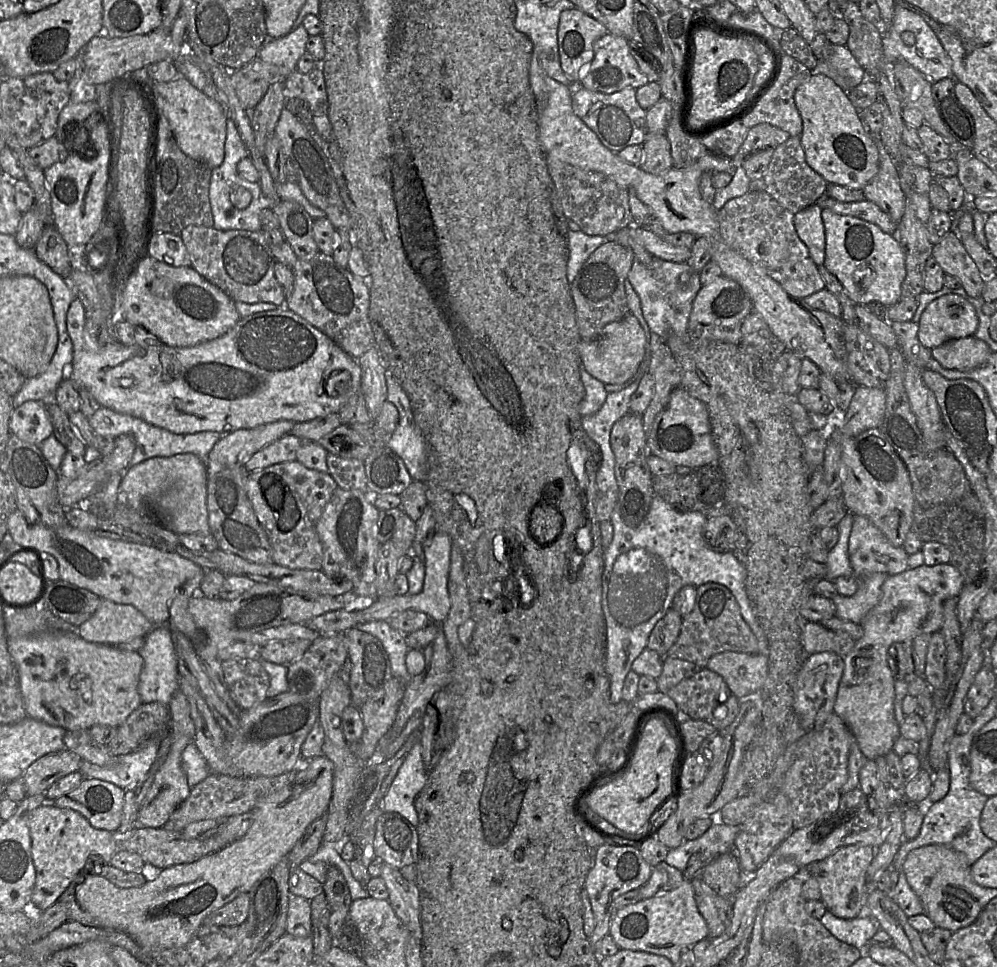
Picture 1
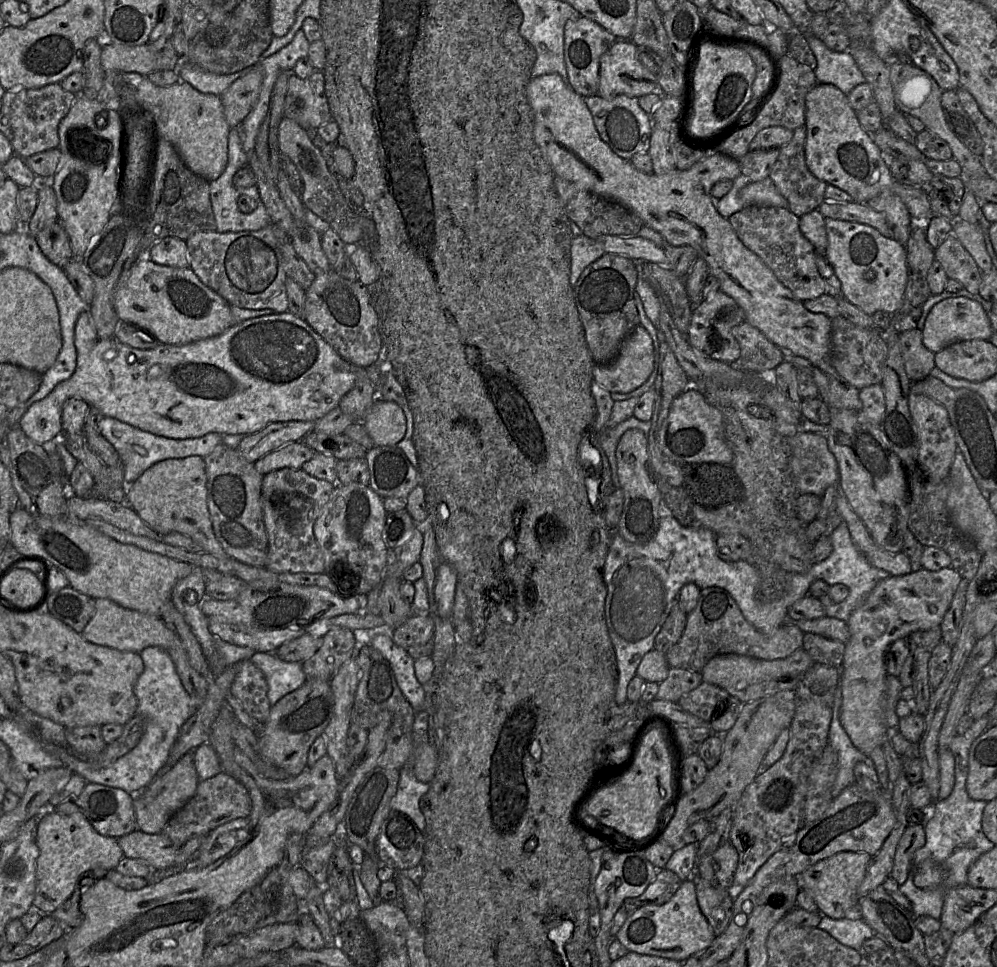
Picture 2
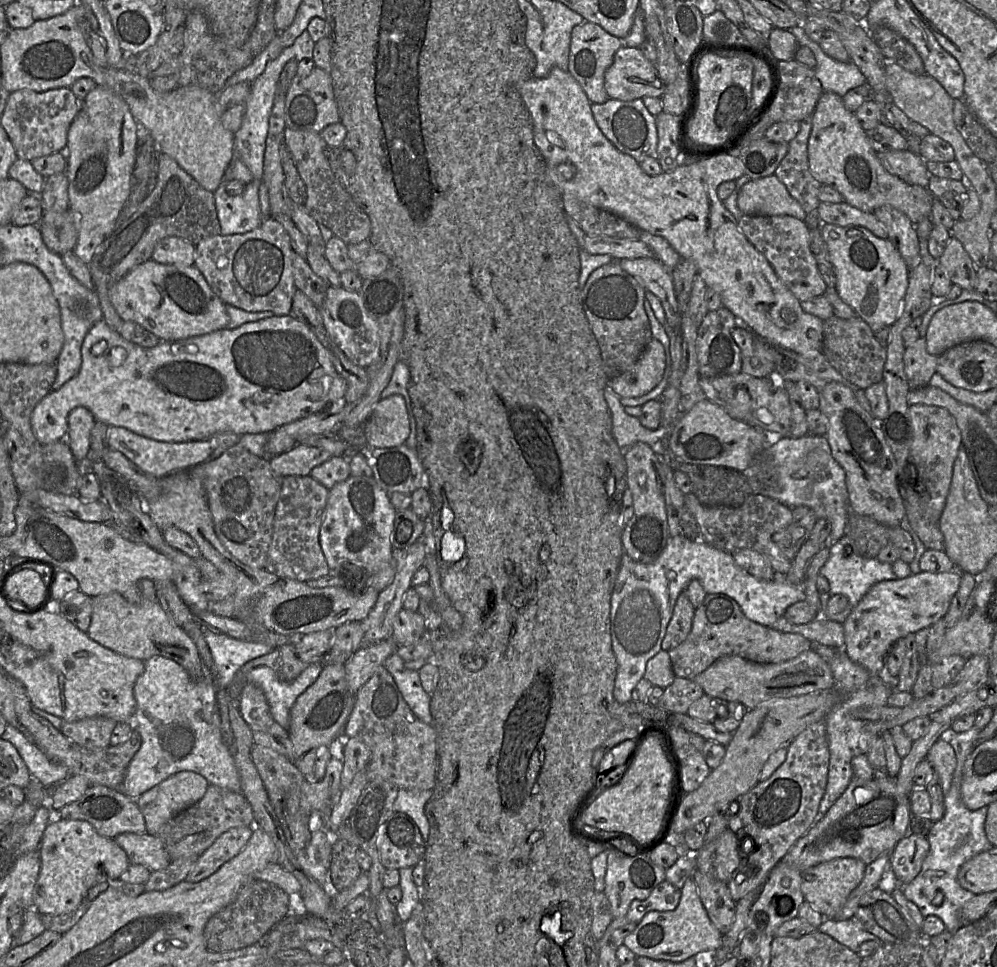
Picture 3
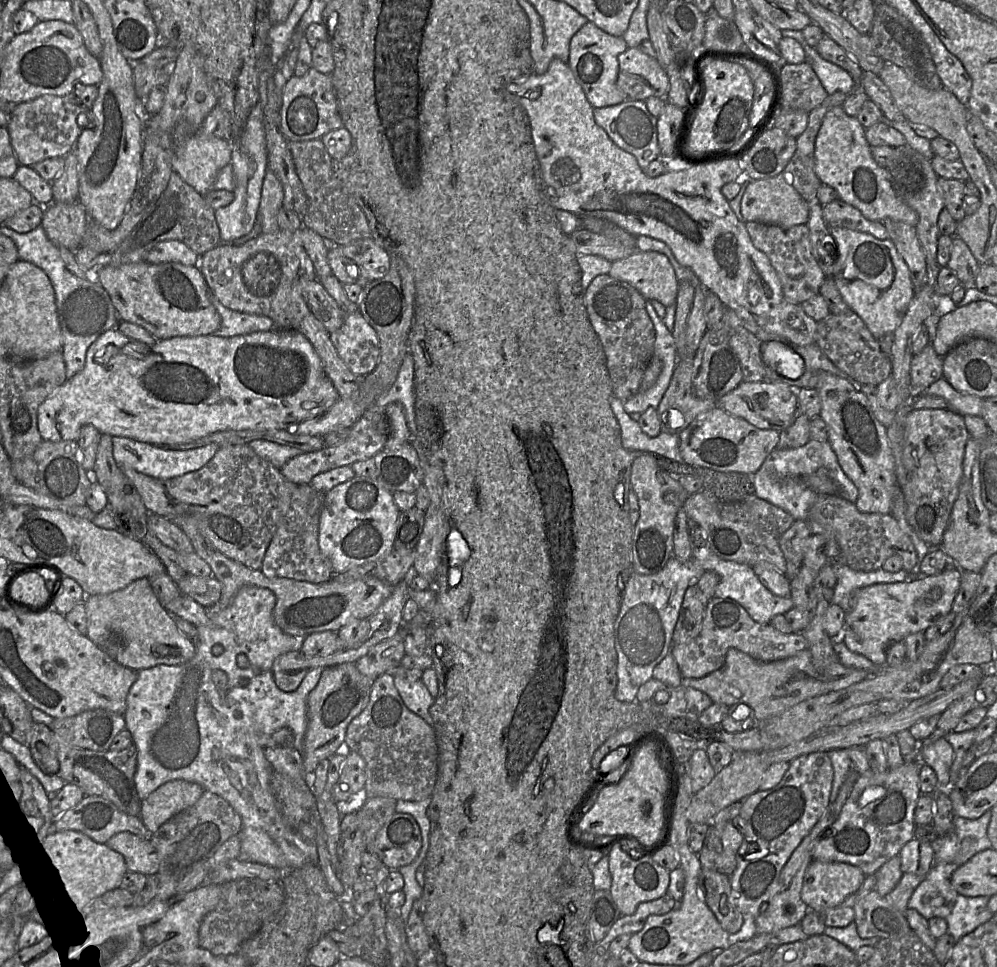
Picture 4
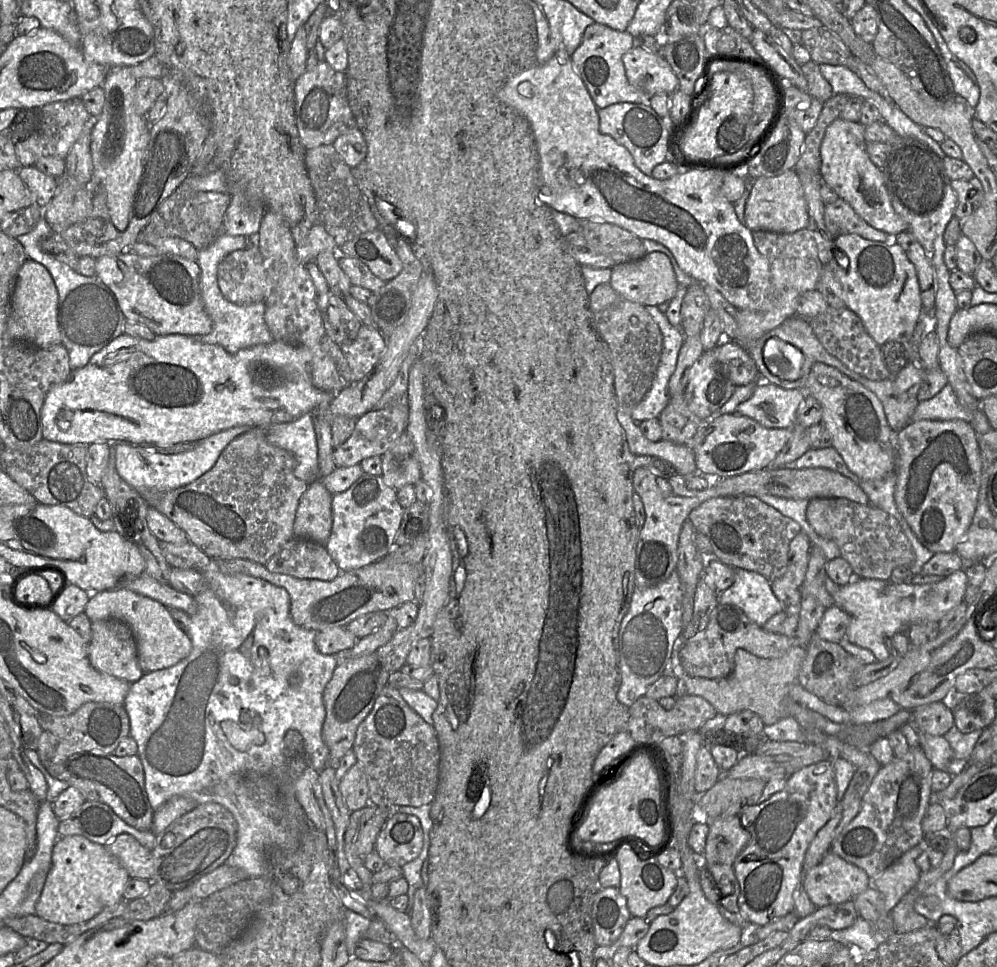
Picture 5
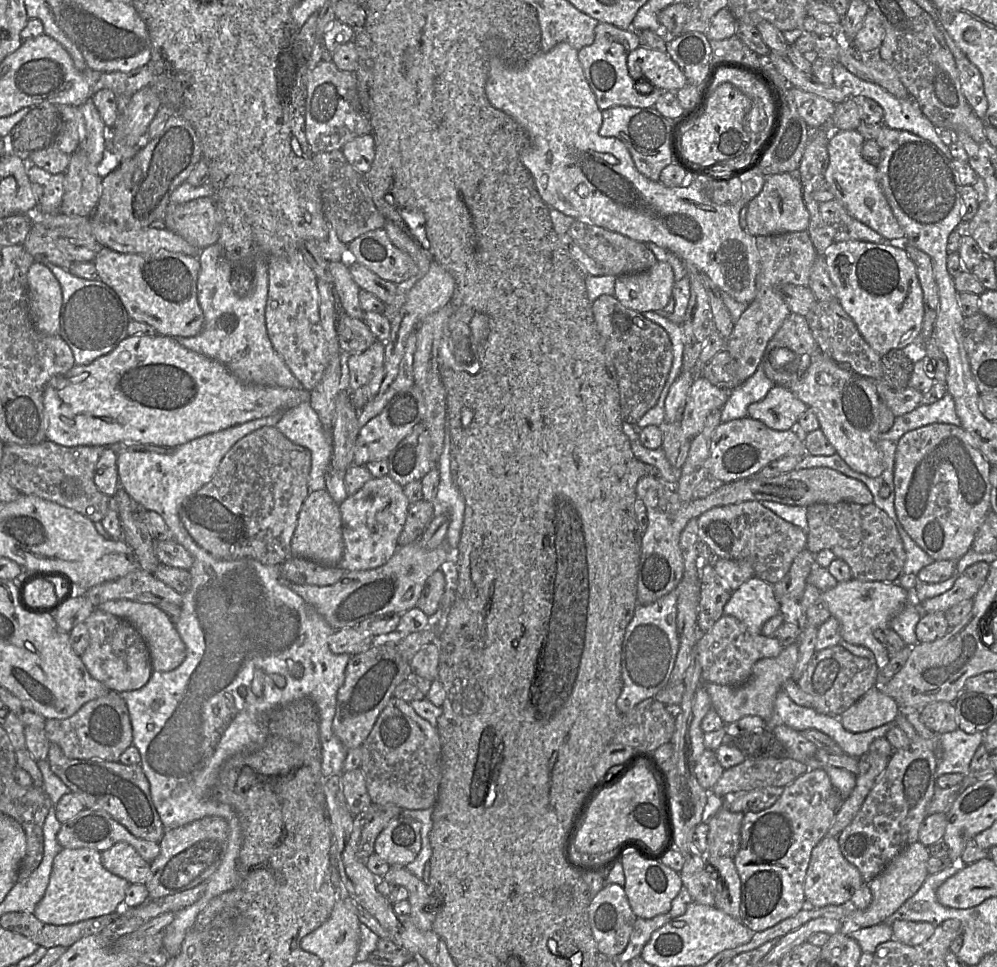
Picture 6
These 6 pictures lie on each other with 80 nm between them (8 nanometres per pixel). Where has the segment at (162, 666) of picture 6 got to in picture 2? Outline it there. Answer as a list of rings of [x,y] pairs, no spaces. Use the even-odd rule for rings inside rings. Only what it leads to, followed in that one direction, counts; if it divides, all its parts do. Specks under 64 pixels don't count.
[[[106,598],[96,599],[95,606],[93,617],[81,632],[85,640],[96,645],[139,654],[150,646],[164,649],[170,655],[187,693],[200,705],[205,701],[209,689],[208,679],[191,666],[180,639],[166,627],[161,617],[124,608]]]

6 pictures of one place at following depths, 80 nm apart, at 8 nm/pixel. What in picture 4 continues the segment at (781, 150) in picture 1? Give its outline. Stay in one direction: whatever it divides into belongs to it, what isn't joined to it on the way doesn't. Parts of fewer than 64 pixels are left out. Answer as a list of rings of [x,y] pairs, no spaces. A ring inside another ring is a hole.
[[[836,92],[809,113],[805,131],[796,138],[796,151],[783,171],[786,181],[791,184],[807,202],[817,199],[821,181],[814,171],[815,139],[826,113],[833,107],[842,107],[846,93]]]

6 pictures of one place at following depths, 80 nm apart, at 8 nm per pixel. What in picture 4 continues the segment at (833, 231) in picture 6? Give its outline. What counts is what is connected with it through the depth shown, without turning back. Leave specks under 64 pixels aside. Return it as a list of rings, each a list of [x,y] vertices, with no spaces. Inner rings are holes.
[[[836,199],[822,206],[823,219],[829,228],[843,228],[871,234],[877,239],[886,240],[888,232],[882,222],[866,219],[855,207]]]

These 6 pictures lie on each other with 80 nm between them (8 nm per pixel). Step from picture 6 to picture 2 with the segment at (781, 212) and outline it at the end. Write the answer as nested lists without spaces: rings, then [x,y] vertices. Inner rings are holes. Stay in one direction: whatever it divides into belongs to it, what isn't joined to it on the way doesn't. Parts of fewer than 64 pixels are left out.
[[[769,177],[761,181],[750,182],[740,190],[739,197],[744,207],[761,206],[787,209],[789,207],[787,200],[779,193]]]

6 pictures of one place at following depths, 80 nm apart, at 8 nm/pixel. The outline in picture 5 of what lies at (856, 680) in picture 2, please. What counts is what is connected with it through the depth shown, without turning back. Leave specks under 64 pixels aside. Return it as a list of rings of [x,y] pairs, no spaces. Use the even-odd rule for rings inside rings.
[[[960,569],[939,582],[926,584],[861,578],[840,586],[832,598],[834,604],[849,618],[845,638],[854,645],[870,650],[876,662],[881,662],[890,656],[886,638],[891,638],[898,632],[907,634],[915,623],[938,622],[947,612],[963,602],[966,587],[967,576],[965,570]]]

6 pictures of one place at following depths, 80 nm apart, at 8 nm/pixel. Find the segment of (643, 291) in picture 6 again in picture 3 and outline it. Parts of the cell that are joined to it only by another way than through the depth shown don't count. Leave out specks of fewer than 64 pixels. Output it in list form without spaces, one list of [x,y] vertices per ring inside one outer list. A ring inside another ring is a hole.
[[[656,257],[636,259],[626,258],[614,261],[618,261],[619,266],[625,272],[632,275],[646,291],[652,292],[660,300],[665,311],[666,324],[669,327],[681,327],[681,314],[678,309],[671,270],[666,268]]]

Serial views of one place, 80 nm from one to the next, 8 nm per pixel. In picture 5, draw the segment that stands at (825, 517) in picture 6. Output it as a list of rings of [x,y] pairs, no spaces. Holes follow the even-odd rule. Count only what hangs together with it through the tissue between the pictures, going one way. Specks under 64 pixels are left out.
[[[814,498],[807,506],[806,517],[819,536],[837,545],[841,557],[861,578],[890,580],[895,567],[910,567],[915,560],[914,551],[899,522],[874,505],[863,505],[847,498]]]

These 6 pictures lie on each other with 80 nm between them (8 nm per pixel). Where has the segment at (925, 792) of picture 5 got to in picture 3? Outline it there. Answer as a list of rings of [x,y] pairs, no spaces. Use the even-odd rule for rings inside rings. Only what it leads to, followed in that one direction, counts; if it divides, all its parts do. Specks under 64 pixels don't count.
[[[854,778],[825,815],[795,843],[778,864],[802,872],[826,861],[852,857],[868,865],[878,857],[891,853],[896,844],[907,836],[911,816],[909,795],[901,791],[896,778]]]

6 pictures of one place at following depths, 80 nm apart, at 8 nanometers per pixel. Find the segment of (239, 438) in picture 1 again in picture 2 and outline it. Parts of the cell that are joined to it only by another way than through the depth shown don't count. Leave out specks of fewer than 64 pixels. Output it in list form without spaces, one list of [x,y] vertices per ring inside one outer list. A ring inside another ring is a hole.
[[[311,420],[274,422],[256,433],[243,436],[237,450],[246,460],[254,463],[289,443],[302,441],[314,431],[314,426],[315,421]]]

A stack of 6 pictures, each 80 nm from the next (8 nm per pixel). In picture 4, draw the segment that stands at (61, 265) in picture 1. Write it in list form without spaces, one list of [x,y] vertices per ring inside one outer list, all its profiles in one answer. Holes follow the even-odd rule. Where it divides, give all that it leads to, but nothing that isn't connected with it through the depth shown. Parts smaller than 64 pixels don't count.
[[[78,201],[51,202],[44,206],[41,224],[47,237],[58,247],[75,251],[87,225],[87,211]]]

